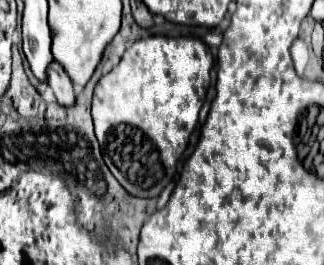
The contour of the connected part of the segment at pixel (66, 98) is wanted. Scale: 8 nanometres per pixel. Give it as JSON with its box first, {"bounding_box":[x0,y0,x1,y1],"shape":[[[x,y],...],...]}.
{"bounding_box":[48,60,74,106],"shape":[[[52,60],[50,62],[50,72],[48,72],[48,86],[52,88],[56,100],[64,106],[72,106],[74,104],[74,90],[72,90],[72,80],[66,76],[66,70]]]}

